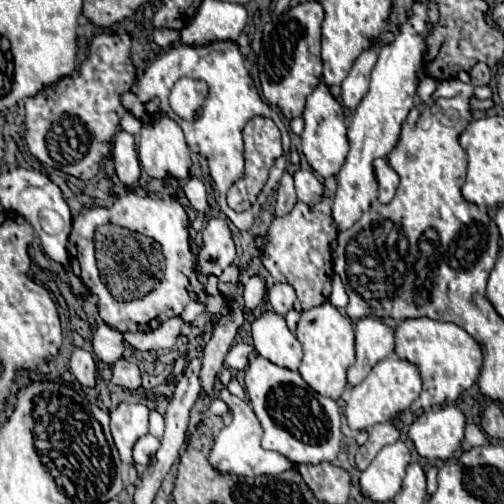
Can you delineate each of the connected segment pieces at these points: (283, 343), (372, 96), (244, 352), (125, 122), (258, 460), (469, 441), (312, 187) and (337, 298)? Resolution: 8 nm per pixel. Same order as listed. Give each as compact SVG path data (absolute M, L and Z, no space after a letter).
M264 312L252 322L252 338L256 352L276 366L298 370L302 360L302 346L288 330L286 320L276 312Z
M432 2L414 4L408 22L396 28L396 38L392 44L382 46L378 54L378 62L372 70L370 90L358 104L358 108L352 114L350 126L348 126L348 142L350 152L346 156L346 162L340 170L338 188L332 204L332 220L338 228L338 232L348 230L376 200L378 196L378 182L374 174L374 160L380 156L388 156L390 150L398 144L398 134L402 128L402 122L406 120L410 108L416 100L416 70L422 66L424 50L426 50L426 34L432 30L432 26L438 22L438 8Z
M238 342L230 348L230 352L226 354L226 364L232 368L232 370L244 370L248 366L248 360L250 360L250 354L254 352L254 348L250 344L244 344L244 342Z
M124 114L122 120L120 120L120 126L122 126L122 130L126 130L126 132L130 132L130 134L134 134L134 136L136 136L136 134L140 132L140 128L142 128L140 120L134 118L132 114Z
M222 390L220 398L228 406L232 406L232 422L220 430L220 434L216 436L214 448L210 452L210 464L216 470L226 472L226 474L238 474L238 476L260 476L260 474L282 474L294 466L286 456L264 450L260 446L262 428L260 428L260 422L250 404L246 404L238 396L232 396L228 390Z
M468 424L466 426L466 438L462 442L462 449L463 451L470 450L470 448L484 445L487 441L486 434L476 424Z
M296 170L294 172L294 186L296 186L296 196L298 196L300 202L306 202L308 206L314 206L322 200L324 186L314 172Z
M334 274L332 278L332 294L330 294L330 304L336 308L344 308L348 304L348 296L346 290L342 286L342 280L338 278L338 274Z

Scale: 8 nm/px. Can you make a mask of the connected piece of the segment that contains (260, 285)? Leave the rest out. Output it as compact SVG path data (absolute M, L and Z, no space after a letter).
M254 274L248 278L248 282L244 284L244 302L246 302L246 308L250 312L254 312L266 298L266 292L268 292L268 286L266 286L266 280L260 276L260 274Z

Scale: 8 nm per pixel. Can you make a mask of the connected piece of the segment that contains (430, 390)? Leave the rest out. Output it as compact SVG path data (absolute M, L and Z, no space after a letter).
M414 318L402 320L394 334L396 334L396 354L420 368L424 382L420 394L422 408L454 404L462 392L474 386L482 370L482 350L478 342L460 326L452 322L438 322L432 318Z

